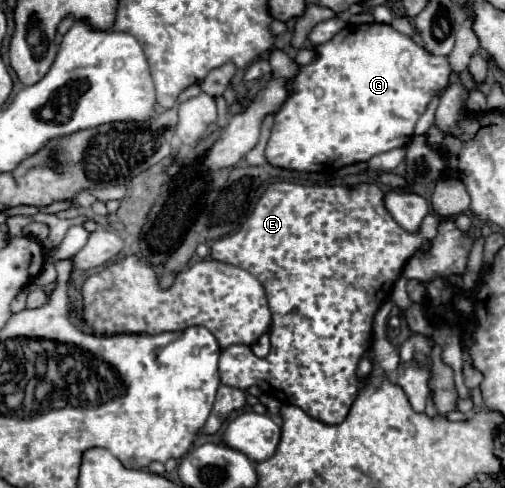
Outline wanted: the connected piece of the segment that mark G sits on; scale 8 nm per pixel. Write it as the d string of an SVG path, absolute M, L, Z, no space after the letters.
M372 22L372 24L352 24L352 26L346 26L344 30L340 30L334 38L330 38L328 42L320 44L320 46L314 46L314 50L318 52L316 60L308 66L302 66L300 68L300 74L294 82L294 92L292 96L286 100L286 104L276 112L276 118L274 118L274 128L272 128L272 134L270 134L270 140L268 140L268 146L266 146L266 160L272 164L272 166L278 166L278 168L288 168L288 170L296 170L296 172L336 172L344 166L350 166L350 164L358 164L358 162L366 162L370 160L372 156L376 154L384 154L388 150L394 150L394 148L406 148L410 142L412 142L412 134L414 134L414 126L418 122L418 118L426 112L426 106L428 102L432 100L434 94L440 94L446 86L448 86L448 80L450 80L450 64L448 64L448 58L446 56L430 56L424 52L424 48L420 48L412 36L408 34L402 34L402 32L396 32L390 24L378 24L378 22Z

